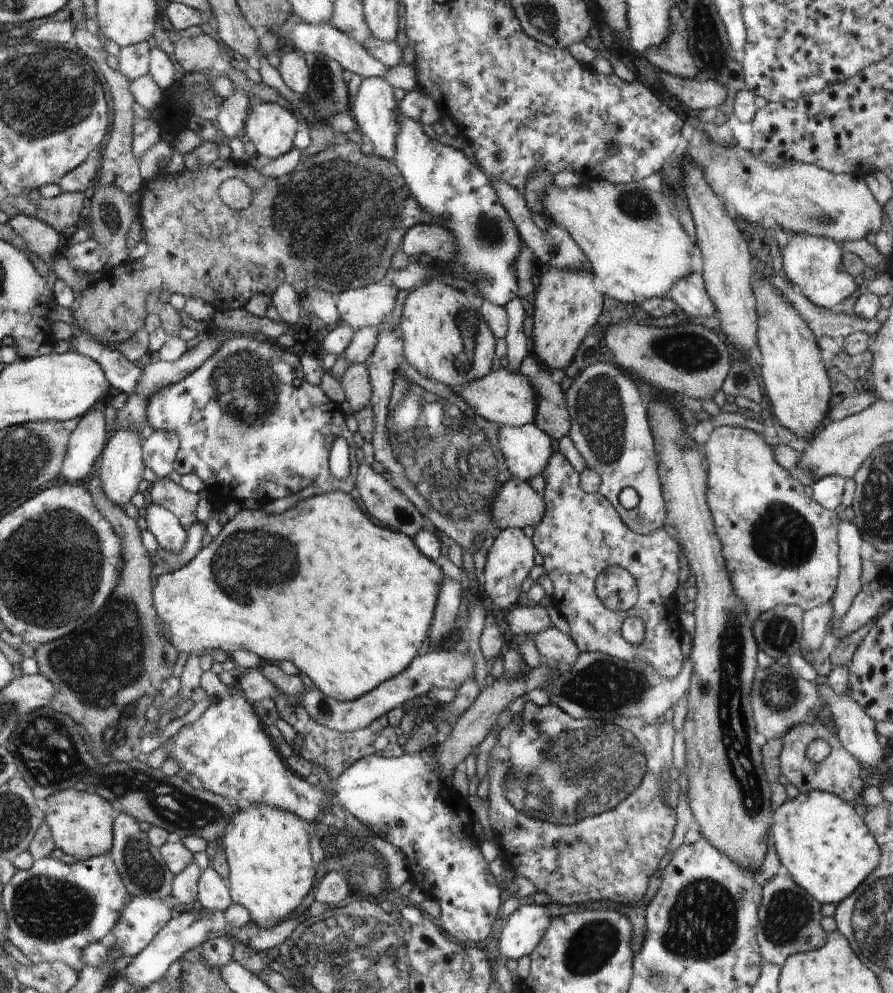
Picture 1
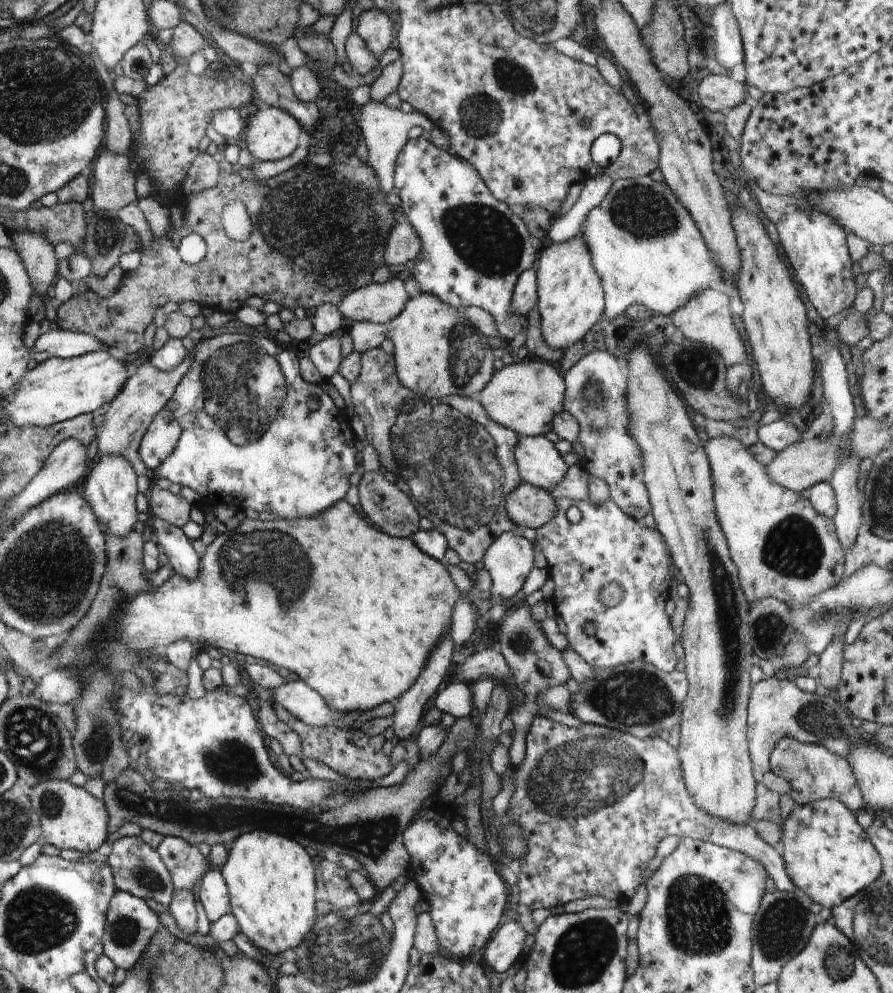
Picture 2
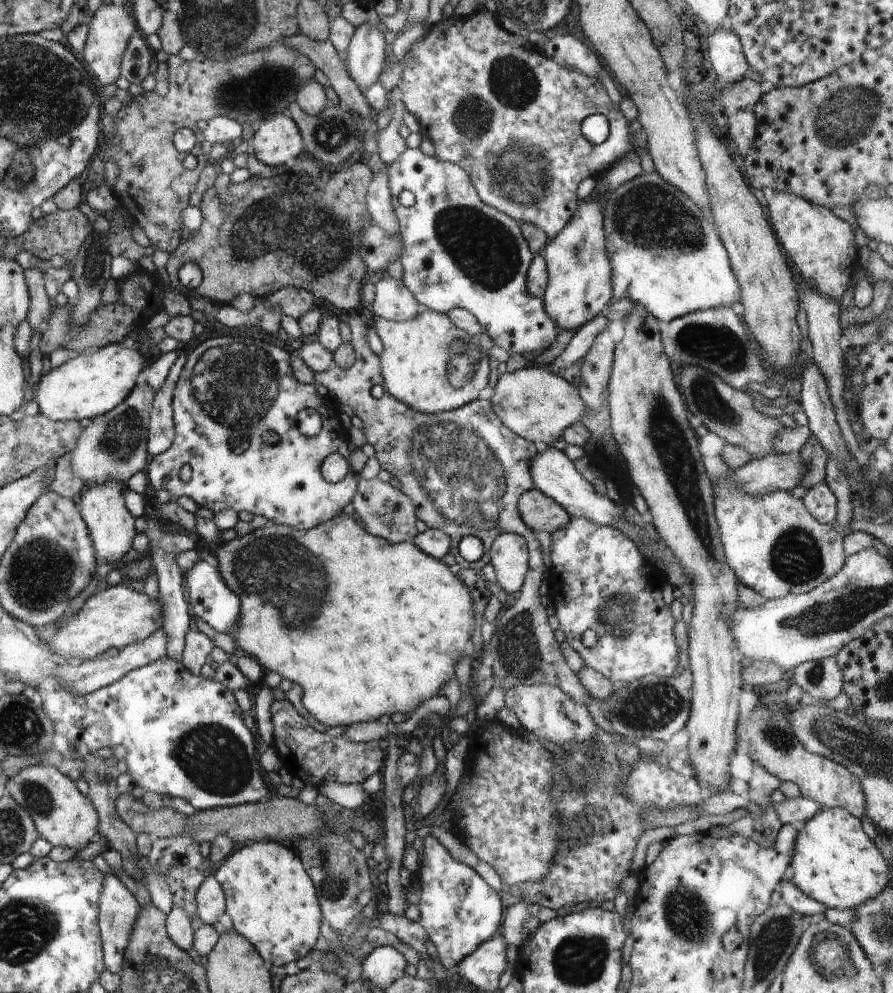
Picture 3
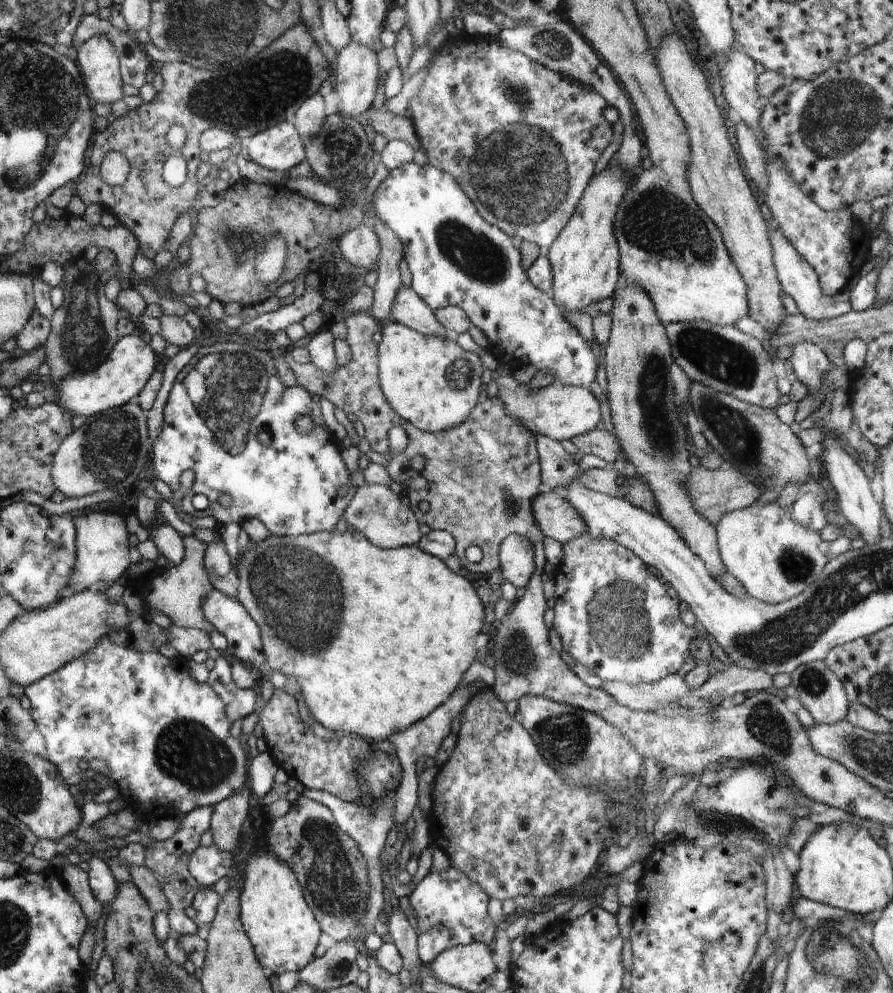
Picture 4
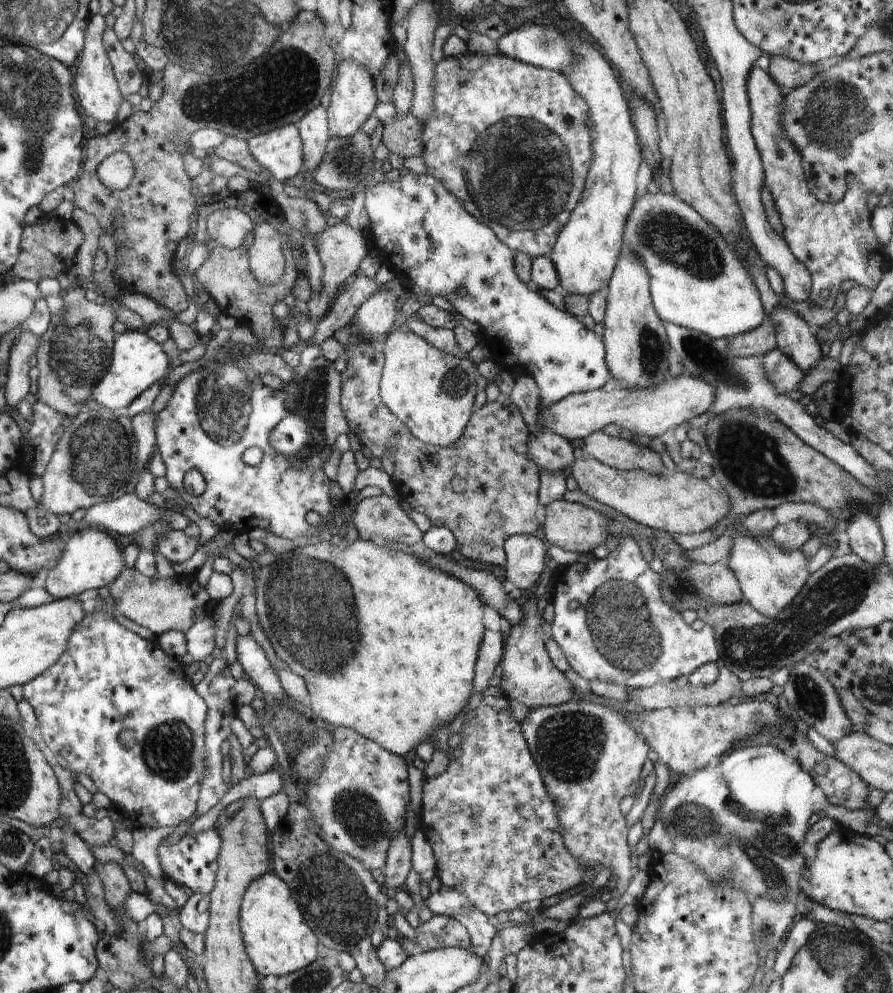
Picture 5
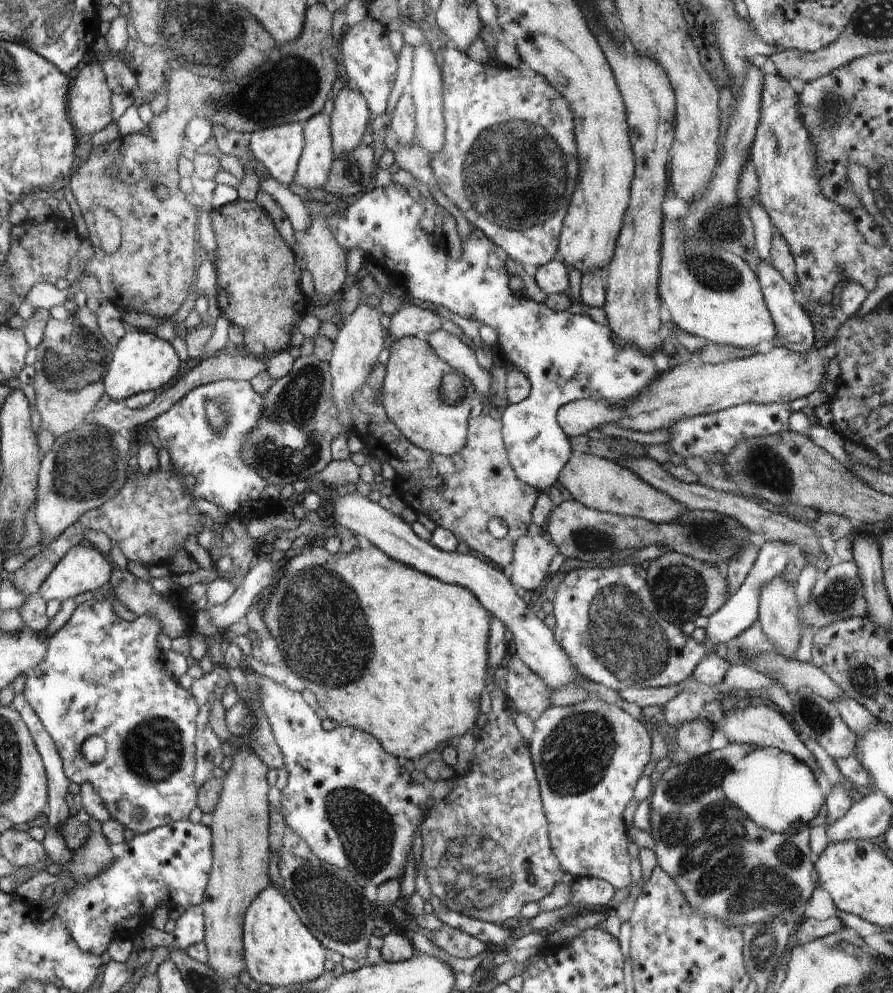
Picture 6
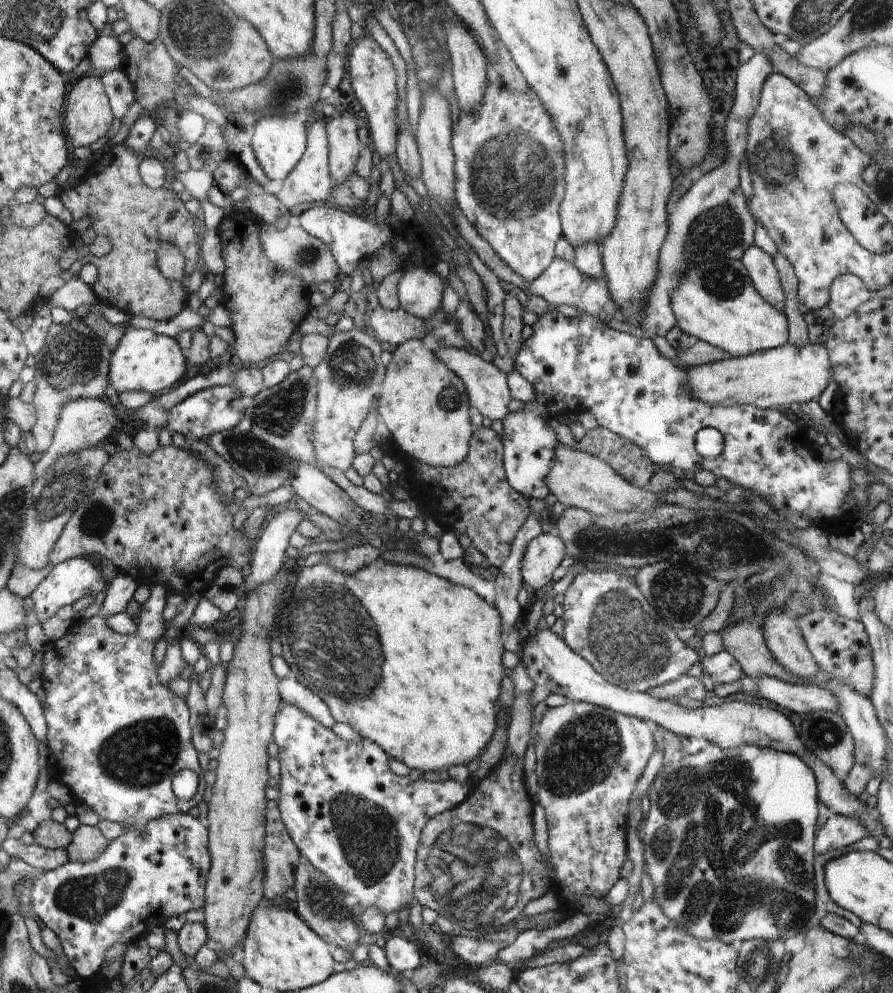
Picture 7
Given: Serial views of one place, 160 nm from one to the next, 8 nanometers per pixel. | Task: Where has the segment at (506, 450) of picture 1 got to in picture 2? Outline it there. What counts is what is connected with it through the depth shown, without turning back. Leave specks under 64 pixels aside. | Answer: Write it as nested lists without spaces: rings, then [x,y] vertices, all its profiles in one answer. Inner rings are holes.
[[[542,436],[522,437],[516,448],[517,466],[523,482],[550,492],[569,470],[555,444]]]

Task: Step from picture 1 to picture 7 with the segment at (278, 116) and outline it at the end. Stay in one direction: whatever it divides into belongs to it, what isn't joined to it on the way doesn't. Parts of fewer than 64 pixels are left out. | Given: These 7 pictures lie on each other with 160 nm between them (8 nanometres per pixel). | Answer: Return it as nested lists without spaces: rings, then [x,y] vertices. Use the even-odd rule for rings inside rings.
[[[270,117],[254,123],[251,145],[264,174],[270,180],[284,180],[293,172],[293,168],[304,158],[306,144],[306,126],[298,122],[298,117]]]

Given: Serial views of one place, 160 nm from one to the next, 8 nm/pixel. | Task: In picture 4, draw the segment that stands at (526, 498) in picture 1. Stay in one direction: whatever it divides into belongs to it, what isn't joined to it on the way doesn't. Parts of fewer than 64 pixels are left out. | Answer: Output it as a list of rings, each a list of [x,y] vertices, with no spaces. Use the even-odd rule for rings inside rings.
[[[544,490],[538,494],[532,502],[532,512],[543,536],[561,545],[568,544],[588,530],[578,510],[568,500],[560,498],[557,492]]]

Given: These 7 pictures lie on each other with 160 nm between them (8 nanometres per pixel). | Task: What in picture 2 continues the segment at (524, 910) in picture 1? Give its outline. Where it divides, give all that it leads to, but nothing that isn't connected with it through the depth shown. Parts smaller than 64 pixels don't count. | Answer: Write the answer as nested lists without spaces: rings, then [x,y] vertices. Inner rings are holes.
[[[511,921],[498,928],[497,935],[486,944],[486,953],[482,953],[482,962],[496,973],[507,972],[515,962],[522,959],[526,930],[518,921]]]

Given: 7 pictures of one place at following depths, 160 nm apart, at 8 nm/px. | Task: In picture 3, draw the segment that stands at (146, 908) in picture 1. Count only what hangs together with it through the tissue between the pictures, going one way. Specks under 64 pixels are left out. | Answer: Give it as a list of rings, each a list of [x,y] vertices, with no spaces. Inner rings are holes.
[[[104,873],[101,893],[101,932],[102,948],[105,952],[106,970],[112,974],[120,975],[122,971],[122,960],[124,960],[124,948],[130,942],[130,932],[136,924],[136,918],[140,914],[140,904],[128,888],[122,884],[119,878],[112,873]]]

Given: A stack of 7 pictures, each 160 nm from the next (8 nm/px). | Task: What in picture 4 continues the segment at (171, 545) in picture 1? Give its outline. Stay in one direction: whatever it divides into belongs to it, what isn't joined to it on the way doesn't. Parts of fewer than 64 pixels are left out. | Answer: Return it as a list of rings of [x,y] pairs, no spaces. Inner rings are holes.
[[[212,587],[212,590],[206,594],[204,604],[202,604],[202,612],[206,616],[206,620],[210,622],[220,634],[223,634],[228,641],[227,655],[235,662],[242,662],[254,668],[262,676],[265,671],[266,656],[264,656],[263,645],[259,627],[256,622],[249,616],[248,610],[236,598],[226,596],[224,592],[220,592]]]

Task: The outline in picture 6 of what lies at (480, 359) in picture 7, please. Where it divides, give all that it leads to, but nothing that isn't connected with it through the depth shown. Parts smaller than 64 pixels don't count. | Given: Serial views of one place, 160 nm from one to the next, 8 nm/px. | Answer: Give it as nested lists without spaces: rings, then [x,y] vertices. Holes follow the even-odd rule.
[[[444,329],[431,332],[426,336],[426,342],[434,348],[438,357],[464,373],[471,380],[475,390],[482,392],[488,399],[490,371],[480,368],[476,361],[476,353],[469,345]]]

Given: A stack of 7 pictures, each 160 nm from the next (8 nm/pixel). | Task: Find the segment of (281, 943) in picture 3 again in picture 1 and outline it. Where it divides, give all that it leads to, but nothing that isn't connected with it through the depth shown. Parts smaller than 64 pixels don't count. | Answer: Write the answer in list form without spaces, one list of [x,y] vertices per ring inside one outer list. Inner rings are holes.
[[[250,803],[240,806],[240,810],[231,816],[224,835],[217,845],[224,849],[229,875],[226,880],[232,902],[245,906],[254,924],[258,928],[274,928],[280,918],[286,918],[294,912],[306,894],[314,886],[314,864],[310,858],[310,844],[308,844],[308,822],[294,813],[287,812],[267,803]]]

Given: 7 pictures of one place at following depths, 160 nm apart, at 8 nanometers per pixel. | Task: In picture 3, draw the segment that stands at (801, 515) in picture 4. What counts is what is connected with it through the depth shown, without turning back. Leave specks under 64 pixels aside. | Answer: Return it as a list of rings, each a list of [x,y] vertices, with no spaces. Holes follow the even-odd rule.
[[[816,484],[808,488],[802,504],[813,518],[822,524],[832,525],[837,518],[837,499],[826,484]]]

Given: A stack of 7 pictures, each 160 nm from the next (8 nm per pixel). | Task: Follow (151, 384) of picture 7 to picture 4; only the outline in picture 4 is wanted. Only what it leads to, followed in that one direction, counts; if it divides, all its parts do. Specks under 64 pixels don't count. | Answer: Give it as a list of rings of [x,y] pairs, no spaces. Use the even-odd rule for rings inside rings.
[[[136,334],[118,339],[109,357],[92,372],[84,375],[66,376],[56,384],[55,391],[59,405],[68,413],[89,416],[96,412],[105,412],[110,408],[123,407],[145,390],[146,384],[156,370],[156,356],[152,348]]]

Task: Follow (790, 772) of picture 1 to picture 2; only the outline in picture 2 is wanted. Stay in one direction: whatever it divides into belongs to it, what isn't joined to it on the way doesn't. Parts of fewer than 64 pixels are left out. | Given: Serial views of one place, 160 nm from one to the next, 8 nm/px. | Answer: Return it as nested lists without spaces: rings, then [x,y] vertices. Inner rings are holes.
[[[782,738],[768,756],[769,770],[792,785],[789,792],[795,806],[806,806],[818,800],[834,799],[842,802],[850,812],[857,815],[865,810],[862,792],[845,758],[828,752],[824,746],[804,744],[794,738]]]

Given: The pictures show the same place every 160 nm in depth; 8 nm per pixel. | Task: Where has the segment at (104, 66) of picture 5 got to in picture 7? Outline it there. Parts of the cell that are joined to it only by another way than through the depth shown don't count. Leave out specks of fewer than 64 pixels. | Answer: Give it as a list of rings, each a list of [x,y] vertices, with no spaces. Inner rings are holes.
[[[87,73],[73,82],[70,89],[69,100],[65,106],[66,128],[70,135],[72,147],[90,146],[98,138],[106,136],[110,124],[112,124],[112,112],[110,101],[105,93],[100,76]]]

